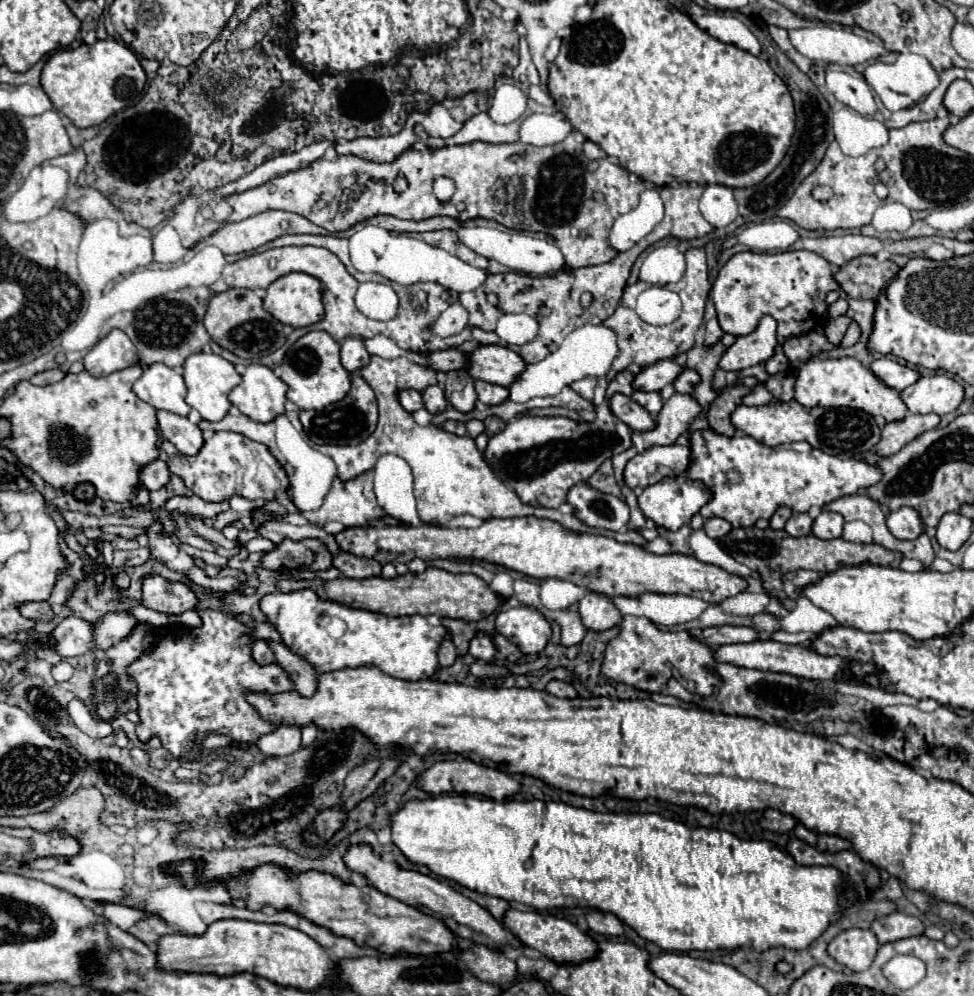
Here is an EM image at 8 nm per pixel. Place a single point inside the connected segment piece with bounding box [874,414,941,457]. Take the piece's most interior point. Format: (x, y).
(895, 436)

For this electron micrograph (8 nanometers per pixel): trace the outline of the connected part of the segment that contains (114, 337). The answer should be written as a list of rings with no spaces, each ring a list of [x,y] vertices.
[[[113,328],[103,340],[99,340],[85,354],[85,370],[91,376],[107,376],[117,370],[129,368],[137,364],[137,348],[129,340],[129,336],[117,328]]]

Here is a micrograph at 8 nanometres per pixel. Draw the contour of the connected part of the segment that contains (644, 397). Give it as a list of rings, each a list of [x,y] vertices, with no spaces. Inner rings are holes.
[[[635,390],[631,394],[631,398],[635,402],[639,402],[643,408],[647,408],[653,416],[659,414],[659,410],[663,408],[663,402],[661,402],[661,394],[659,392],[643,392],[643,390]]]

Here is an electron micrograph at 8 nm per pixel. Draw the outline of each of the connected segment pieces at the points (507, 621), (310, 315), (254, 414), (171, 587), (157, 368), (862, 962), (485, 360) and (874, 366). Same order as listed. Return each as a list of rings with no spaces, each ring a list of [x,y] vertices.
[[[533,606],[501,610],[495,620],[495,630],[519,646],[523,654],[539,654],[551,638],[549,622]]]
[[[303,272],[277,278],[265,294],[265,310],[279,322],[293,328],[311,326],[325,314],[321,302],[321,282]]]
[[[249,364],[243,374],[243,382],[231,390],[229,400],[245,416],[251,416],[251,420],[267,424],[285,412],[285,394],[287,384],[277,378],[271,368]]]
[[[151,574],[143,582],[143,606],[167,612],[167,614],[181,614],[189,608],[195,608],[195,594],[181,582],[167,582],[165,578]]]
[[[151,364],[135,382],[133,392],[157,410],[169,410],[179,416],[191,412],[191,406],[185,402],[183,376],[165,364]]]
[[[851,928],[839,932],[827,946],[831,958],[835,958],[841,966],[847,966],[853,972],[867,970],[877,954],[879,942],[871,930]]]
[[[481,346],[467,356],[471,360],[469,374],[475,380],[485,380],[505,388],[509,388],[525,372],[527,366],[519,354],[501,346]]]
[[[879,358],[879,360],[873,360],[869,364],[869,370],[883,382],[887,384],[889,388],[893,390],[903,390],[907,386],[911,386],[913,382],[919,380],[919,374],[911,368],[907,368],[905,364],[899,364],[897,360],[891,360],[891,358]]]

